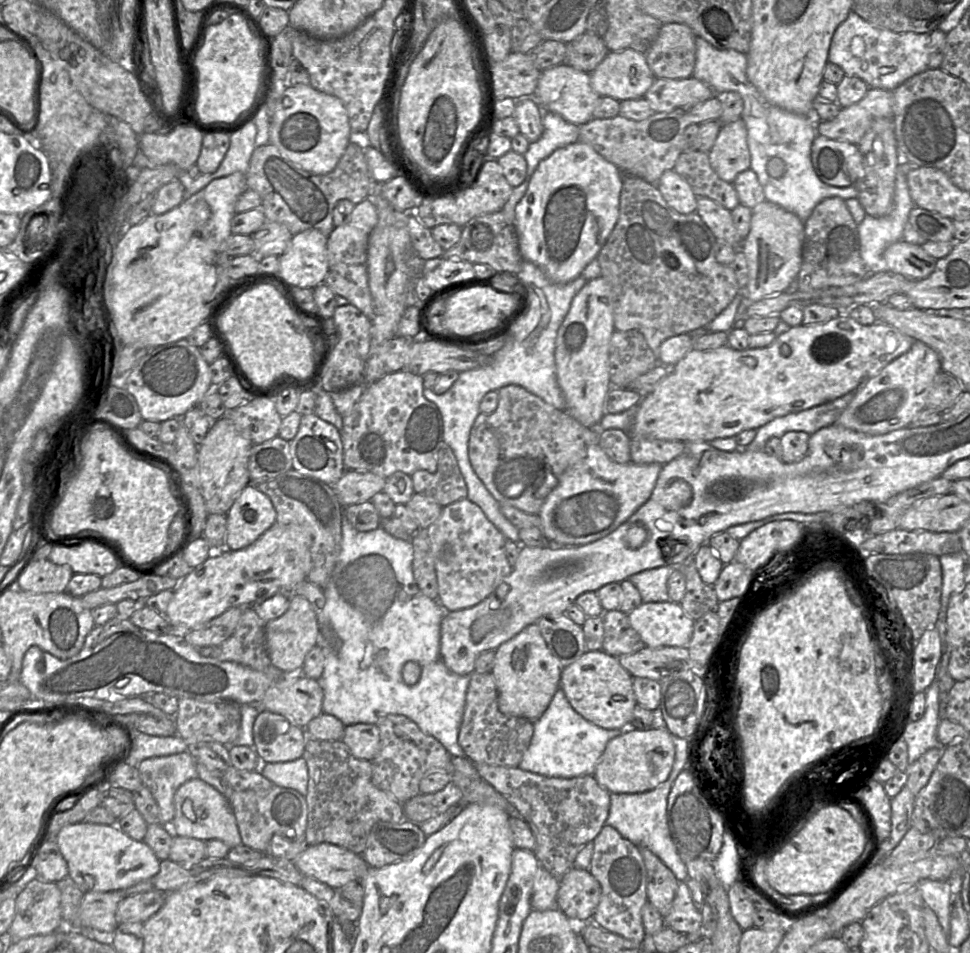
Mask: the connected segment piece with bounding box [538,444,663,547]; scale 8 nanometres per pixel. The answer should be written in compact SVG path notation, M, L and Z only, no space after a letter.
M594 444L585 457L568 468L538 513L541 530L556 546L580 546L599 540L624 523L651 496L662 469L659 463L619 464Z

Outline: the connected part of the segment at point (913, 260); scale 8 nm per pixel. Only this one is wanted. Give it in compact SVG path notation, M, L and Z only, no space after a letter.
M904 240L890 245L885 250L883 257L885 270L916 280L927 278L934 271L937 261L921 246Z

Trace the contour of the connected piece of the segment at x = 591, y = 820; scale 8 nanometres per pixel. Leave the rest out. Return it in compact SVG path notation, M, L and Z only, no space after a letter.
M474 764L480 777L502 794L531 827L536 839L534 853L539 864L557 880L574 867L578 852L593 841L606 824L610 792L593 775L547 777L519 767Z

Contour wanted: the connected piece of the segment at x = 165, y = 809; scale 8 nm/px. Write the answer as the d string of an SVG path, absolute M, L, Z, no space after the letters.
M187 750L170 756L145 759L137 768L143 784L158 805L160 824L170 827L175 815L176 791L187 781L198 778L195 758Z

